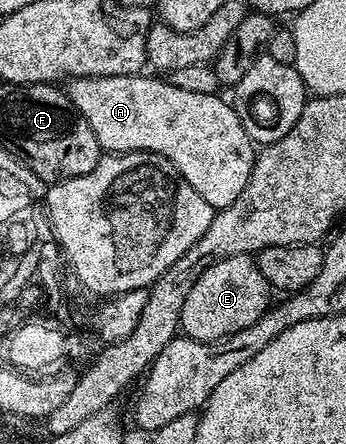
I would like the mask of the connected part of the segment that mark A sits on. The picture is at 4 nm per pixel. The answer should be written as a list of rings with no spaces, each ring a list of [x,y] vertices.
[[[137,73],[72,77],[67,80],[66,94],[68,100],[75,105],[77,113],[88,122],[90,129],[94,129],[94,137],[98,137],[105,152],[149,151],[161,155],[176,166],[176,172],[192,186],[194,193],[198,193],[198,197],[202,197],[202,201],[209,203],[213,209],[234,205],[234,201],[242,197],[246,181],[250,181],[250,173],[258,154],[235,106],[229,100],[228,104],[226,100],[220,99],[219,94],[190,93],[176,88],[163,78],[147,79],[146,76],[147,74]]]

